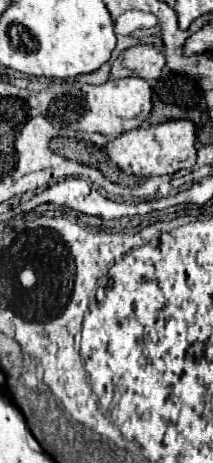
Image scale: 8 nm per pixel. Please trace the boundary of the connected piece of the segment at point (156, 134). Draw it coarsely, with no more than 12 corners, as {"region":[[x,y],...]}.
{"region":[[192,121],[142,125],[106,143],[136,177],[196,163]]}

